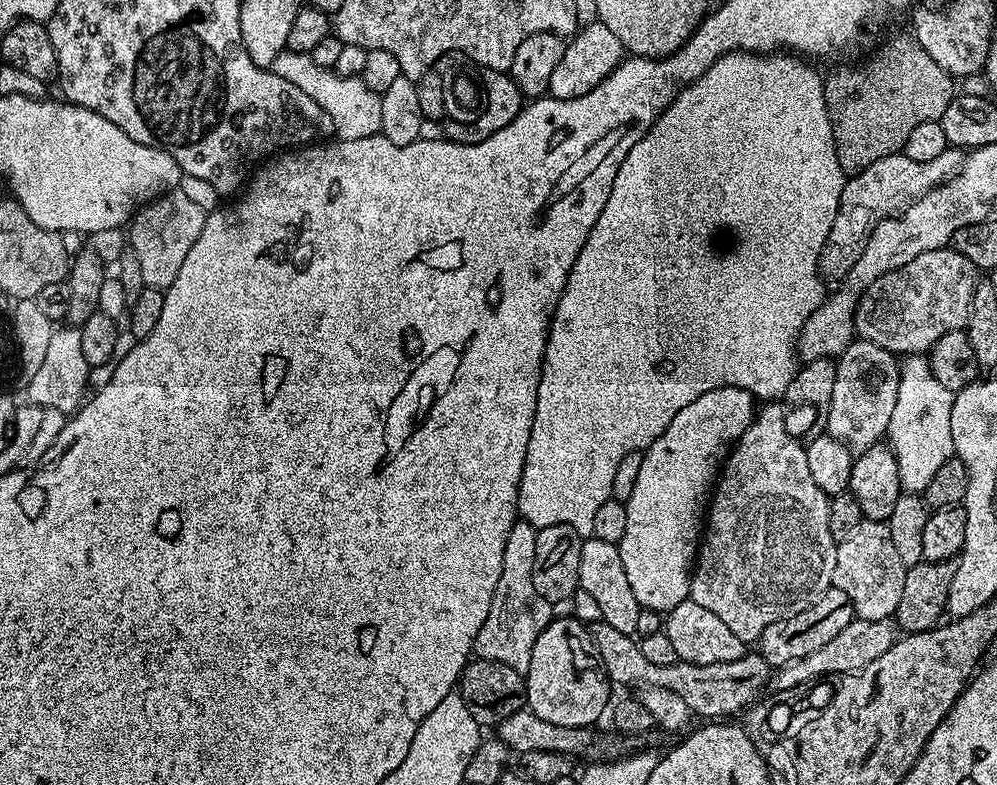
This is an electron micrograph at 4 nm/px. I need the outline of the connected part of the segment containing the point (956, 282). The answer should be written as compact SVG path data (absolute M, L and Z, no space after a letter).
M945 246L938 250L926 250L918 254L918 258L910 258L906 266L882 274L862 293L856 307L856 336L861 340L874 342L874 346L882 346L895 352L900 358L927 353L934 342L942 338L942 334L967 329L977 279L978 269L974 262L970 262L970 258L966 258L966 254L958 249Z

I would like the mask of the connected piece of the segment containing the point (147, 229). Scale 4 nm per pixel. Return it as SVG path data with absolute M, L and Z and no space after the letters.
M178 190L157 196L151 204L145 204L133 215L130 221L130 247L134 254L138 254L138 266L147 287L163 290L174 282L174 278L178 278L178 269L190 246L194 246L194 242L198 242L198 234L202 234L205 215L202 206L197 206Z

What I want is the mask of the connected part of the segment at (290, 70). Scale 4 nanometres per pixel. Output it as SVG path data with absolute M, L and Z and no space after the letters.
M285 50L278 58L274 58L271 72L278 74L278 78L286 78L293 86L298 86L298 90L303 90L309 98L314 98L326 114L330 114L332 119L332 130L336 140L353 140L354 138L370 138L380 132L382 126L382 102L380 93L366 86L358 76L340 76L331 68L318 66L307 52L290 52Z

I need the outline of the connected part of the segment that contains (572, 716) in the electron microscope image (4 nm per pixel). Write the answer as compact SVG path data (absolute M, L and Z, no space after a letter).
M571 614L564 617L554 618L538 634L538 642L534 642L534 654L530 654L530 670L526 674L524 681L526 694L528 695L527 707L538 718L543 718L545 722L554 722L554 726L570 726L571 728L586 728L595 725L595 720L600 715L605 715L609 707L608 688L610 681L604 664L600 661L600 655L596 653L596 645L592 643L591 631L586 624Z

